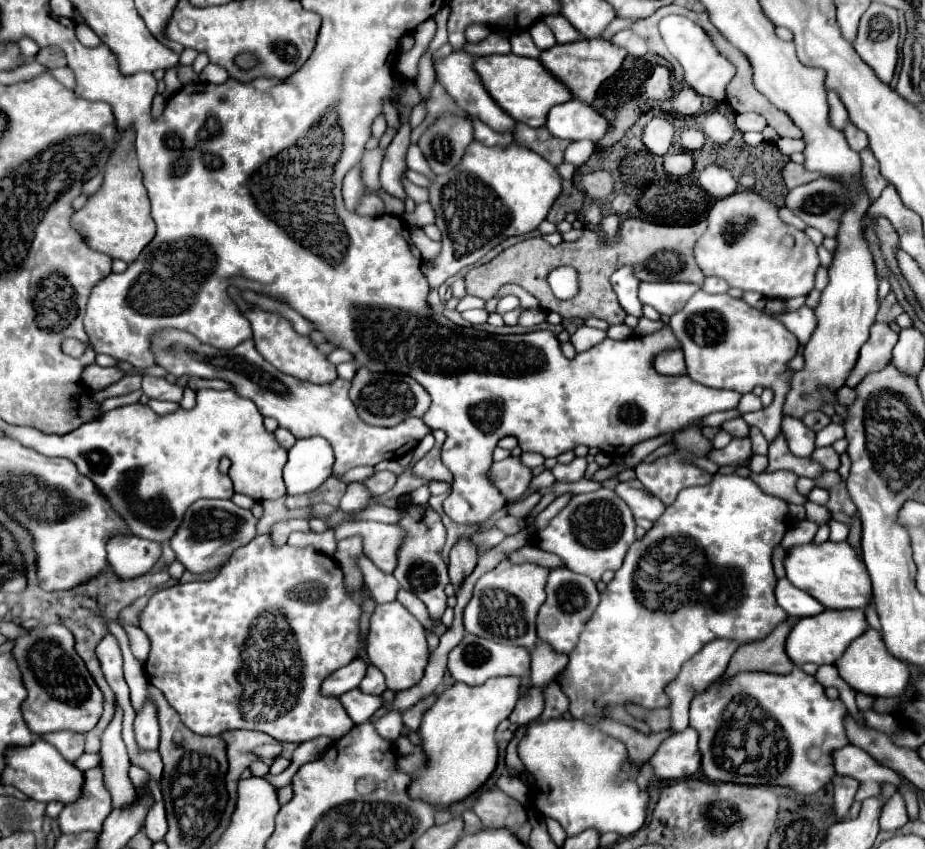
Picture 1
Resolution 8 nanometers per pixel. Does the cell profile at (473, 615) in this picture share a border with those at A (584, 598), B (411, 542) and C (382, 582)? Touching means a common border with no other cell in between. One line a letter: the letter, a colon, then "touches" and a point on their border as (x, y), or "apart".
A: touches (541, 606)
B: apart
C: apart

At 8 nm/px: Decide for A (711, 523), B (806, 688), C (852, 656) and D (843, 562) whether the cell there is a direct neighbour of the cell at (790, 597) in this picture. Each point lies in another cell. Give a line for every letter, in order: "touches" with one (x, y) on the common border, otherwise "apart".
A: touches (777, 602)
B: apart
C: apart
D: touches (806, 592)

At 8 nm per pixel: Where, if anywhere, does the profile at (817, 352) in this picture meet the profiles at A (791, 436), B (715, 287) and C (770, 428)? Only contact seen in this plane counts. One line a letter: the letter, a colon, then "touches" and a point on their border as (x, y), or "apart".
A: touches (793, 417)
B: apart
C: touches (786, 393)

